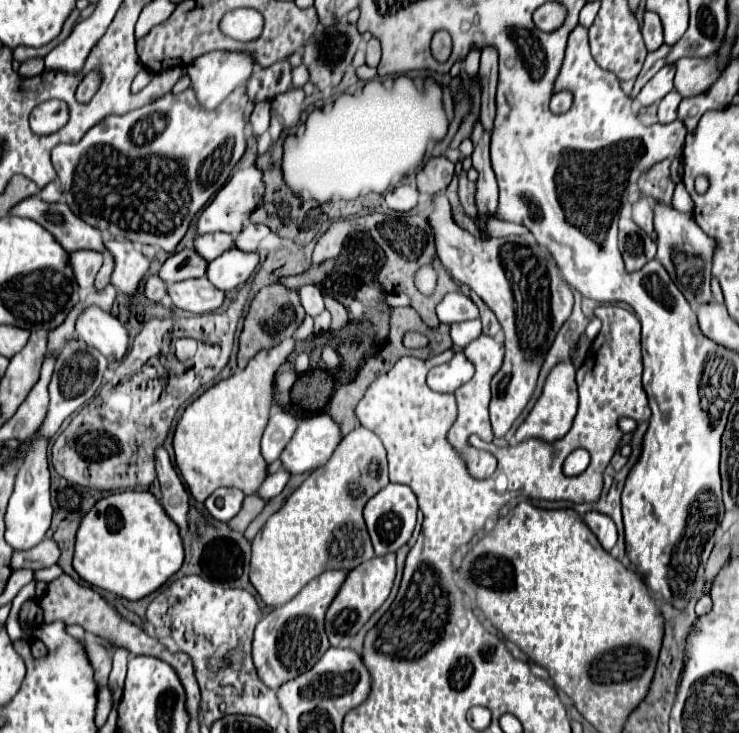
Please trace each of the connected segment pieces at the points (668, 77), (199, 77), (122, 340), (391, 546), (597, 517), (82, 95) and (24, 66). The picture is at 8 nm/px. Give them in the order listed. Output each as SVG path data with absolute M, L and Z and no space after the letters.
M675 65L663 67L635 97L637 107L649 107L653 103L659 103L671 89L673 89L673 75L675 75Z
M217 51L217 53L205 53L197 57L189 67L187 75L191 79L191 89L195 91L197 101L203 109L213 111L217 105L221 105L239 85L243 85L251 77L255 61L249 57L249 53L229 53L229 51Z
M89 307L77 319L75 329L77 329L77 337L83 339L93 349L97 349L103 357L107 357L109 363L119 363L125 359L131 337L125 325L117 317L97 307Z
M389 483L385 489L381 489L375 497L369 499L365 505L365 523L375 547L377 555L393 553L401 545L405 545L413 533L415 527L415 515L417 515L417 495L401 483Z
M589 511L585 513L583 521L587 523L587 527L597 535L597 539L601 541L601 545L611 551L617 543L617 527L613 523L613 519L605 513L599 513L599 511Z
M91 71L91 73L87 73L85 78L78 85L75 98L80 103L88 103L95 93L98 91L101 84L101 73L97 71Z
M43 59L41 61L25 61L25 63L21 63L19 75L23 75L23 77L35 77L41 71L43 71Z

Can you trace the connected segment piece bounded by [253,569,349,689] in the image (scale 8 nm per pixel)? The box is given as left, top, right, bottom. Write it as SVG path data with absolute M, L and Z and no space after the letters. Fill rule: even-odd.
M331 569L321 573L321 577L309 581L309 585L305 585L297 597L281 607L275 607L259 621L253 637L253 661L261 681L267 687L279 689L283 683L309 671L331 647L325 633L325 613L343 587L347 575L349 569Z

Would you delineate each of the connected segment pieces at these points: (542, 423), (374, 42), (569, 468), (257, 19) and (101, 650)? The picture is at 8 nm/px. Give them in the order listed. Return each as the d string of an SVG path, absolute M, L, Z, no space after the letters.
M559 363L549 373L545 387L543 387L543 395L531 409L525 423L517 429L517 433L515 433L517 443L523 443L527 439L539 439L543 443L563 439L565 433L569 433L569 429L573 425L573 419L577 415L577 405L579 405L579 393L577 393L577 381L575 381L575 367L571 363Z
M371 37L367 43L367 65L377 67L379 61L381 61L381 41Z
M577 449L567 457L567 461L563 465L563 473L579 475L587 465L589 465L589 457L587 457L585 449Z
M235 9L223 15L219 27L237 41L255 41L263 33L263 17L255 9Z
M87 635L85 639L85 649L87 655L91 659L91 665L95 669L95 681L99 687L107 685L109 681L109 673L111 673L111 655L107 653L107 649L97 641L95 635Z

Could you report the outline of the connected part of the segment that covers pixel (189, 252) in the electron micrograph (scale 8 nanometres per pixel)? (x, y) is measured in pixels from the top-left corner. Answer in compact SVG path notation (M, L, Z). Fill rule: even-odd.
M193 245L185 247L179 253L173 253L159 271L159 277L165 283L177 283L191 277L205 277L209 261L203 259Z

